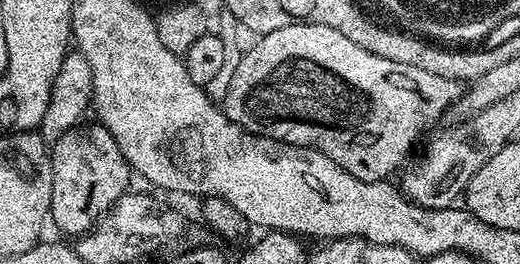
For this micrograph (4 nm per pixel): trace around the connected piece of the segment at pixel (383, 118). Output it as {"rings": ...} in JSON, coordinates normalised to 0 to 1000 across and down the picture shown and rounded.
{"rings":[[[571,80],[563,91],[544,91],[535,98],[529,117],[502,133],[492,159],[496,163],[481,193],[471,193],[465,205],[462,250],[456,258],[446,311],[438,318],[437,356],[423,383],[438,455],[462,470],[471,492],[481,492],[488,508],[510,508],[515,523],[527,523],[533,538],[560,538],[563,553],[590,553],[602,568],[623,576],[623,591],[631,591],[631,606],[646,606],[646,621],[654,636],[662,636],[662,652],[677,652],[677,667],[702,689],[731,689],[748,678],[750,655],[779,606],[781,580],[794,553],[796,534],[856,417],[860,428],[892,352],[890,314],[877,295],[838,288],[815,258],[762,242],[762,227],[738,227],[738,212],[723,212],[715,197],[692,182],[692,167],[677,167],[677,152],[669,152],[669,136],[654,136],[654,121],[646,121],[646,106],[619,102],[615,91]]]}

